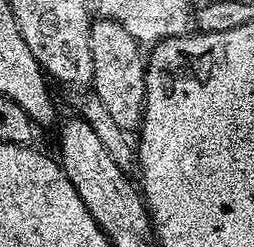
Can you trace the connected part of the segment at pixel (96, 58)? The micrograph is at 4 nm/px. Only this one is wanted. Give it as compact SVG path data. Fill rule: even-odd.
M98 18L91 29L93 81L91 89L125 131L136 132L145 112L145 65L142 44L114 19ZM142 51L142 55L141 55Z

